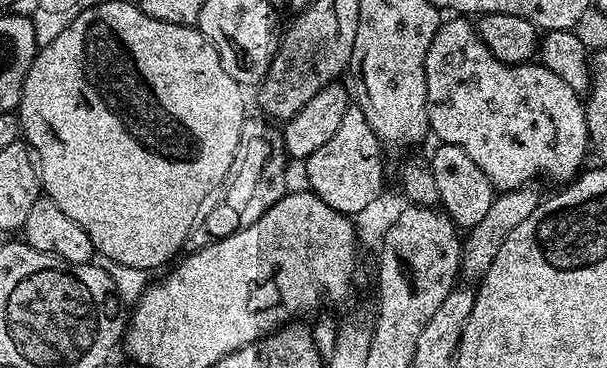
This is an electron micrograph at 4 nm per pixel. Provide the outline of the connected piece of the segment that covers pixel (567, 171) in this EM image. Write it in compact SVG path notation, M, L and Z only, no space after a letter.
M450 18L447 24L446 21L439 23L438 33L432 38L432 46L428 46L426 51L424 70L426 71L426 109L428 110L430 132L433 135L438 135L437 139L441 143L460 146L460 150L464 150L464 154L468 154L468 158L472 158L472 162L476 162L476 166L480 166L480 170L484 170L484 174L488 174L488 182L492 182L492 186L498 192L510 192L514 188L523 188L527 182L537 181L537 176L547 176L550 180L562 180L558 182L573 180L575 176L579 175L580 169L583 167L583 165L581 166L582 159L585 158L586 152L588 156L590 143L590 135L586 125L586 105L583 97L574 92L572 86L567 86L561 78L556 78L556 74L552 74L552 70L548 70L540 62L529 64L500 62L490 53L488 46L484 46L484 42L478 36L477 27L471 21L469 24L466 20L469 19Z

